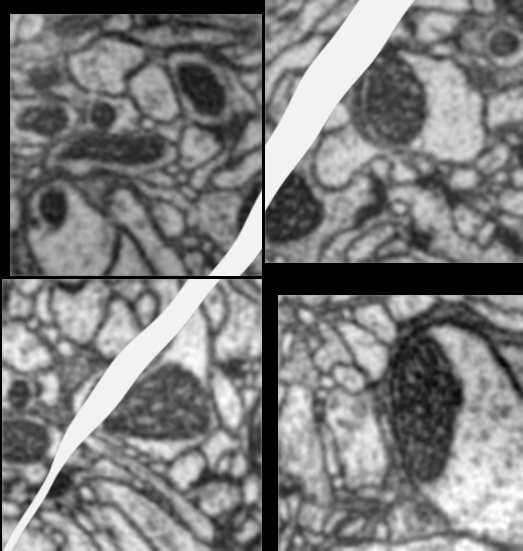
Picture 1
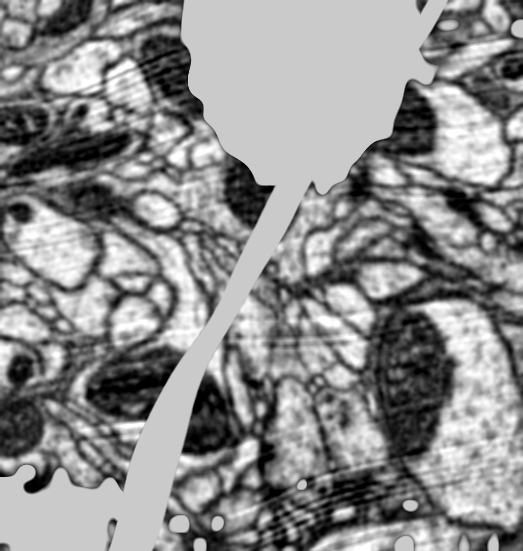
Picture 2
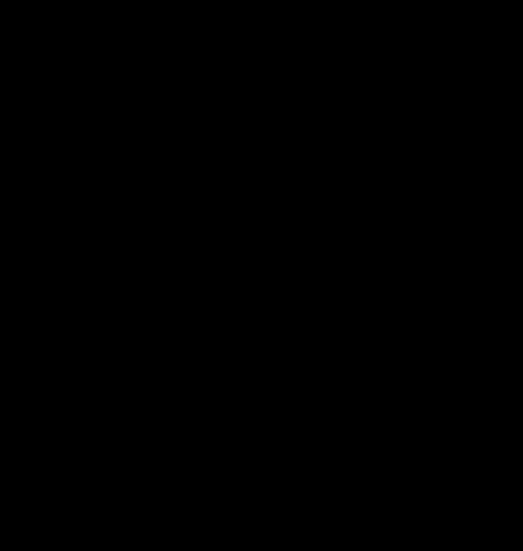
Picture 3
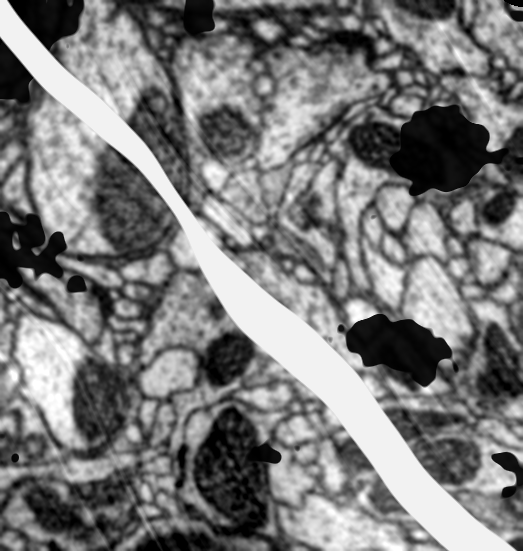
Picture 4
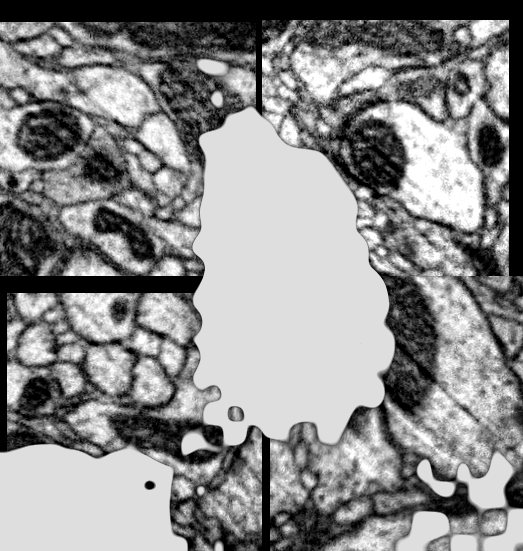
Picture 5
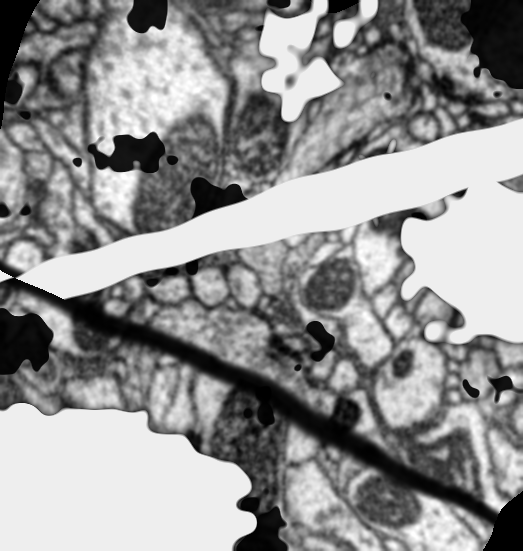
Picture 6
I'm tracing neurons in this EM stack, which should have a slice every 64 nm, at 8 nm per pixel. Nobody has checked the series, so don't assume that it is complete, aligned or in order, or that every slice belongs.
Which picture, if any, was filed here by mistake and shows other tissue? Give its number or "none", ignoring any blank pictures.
none

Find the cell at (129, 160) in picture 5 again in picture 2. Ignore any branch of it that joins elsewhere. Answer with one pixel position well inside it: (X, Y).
(91, 113)

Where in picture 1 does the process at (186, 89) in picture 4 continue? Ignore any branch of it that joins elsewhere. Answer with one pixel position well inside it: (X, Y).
(358, 438)

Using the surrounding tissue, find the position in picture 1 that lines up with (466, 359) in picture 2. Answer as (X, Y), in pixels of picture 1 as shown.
(470, 376)

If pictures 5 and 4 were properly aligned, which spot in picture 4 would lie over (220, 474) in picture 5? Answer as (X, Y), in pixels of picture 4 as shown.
(359, 107)

